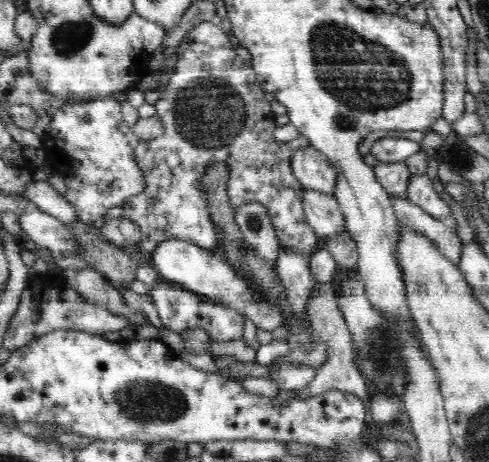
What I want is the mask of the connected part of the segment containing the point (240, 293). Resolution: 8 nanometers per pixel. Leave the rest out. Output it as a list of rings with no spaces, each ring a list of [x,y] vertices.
[[[176,237],[165,238],[151,254],[150,264],[160,278],[176,282],[182,288],[202,297],[226,305],[250,318],[257,329],[274,330],[284,321],[282,311],[276,305],[268,305],[260,301],[247,285],[246,279],[239,275],[232,265],[222,258],[221,253],[206,250],[190,241],[183,241]]]

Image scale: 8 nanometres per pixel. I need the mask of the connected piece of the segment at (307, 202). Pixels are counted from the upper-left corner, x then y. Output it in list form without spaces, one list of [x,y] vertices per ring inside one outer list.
[[[304,190],[304,214],[317,236],[336,236],[345,229],[344,213],[333,195]]]

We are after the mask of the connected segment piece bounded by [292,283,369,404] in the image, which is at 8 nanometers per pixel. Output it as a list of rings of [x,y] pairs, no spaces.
[[[319,283],[316,284],[312,296],[308,298],[308,306],[306,306],[306,313],[308,313],[308,320],[310,327],[313,329],[312,334],[318,341],[322,341],[328,345],[330,356],[324,364],[316,370],[312,382],[303,389],[293,392],[295,398],[310,398],[314,394],[322,394],[326,390],[342,390],[357,396],[365,401],[367,404],[368,394],[366,388],[366,381],[364,375],[360,373],[359,367],[355,364],[355,352],[352,346],[352,333],[346,325],[344,315],[338,309],[337,298],[335,293],[334,283]]]

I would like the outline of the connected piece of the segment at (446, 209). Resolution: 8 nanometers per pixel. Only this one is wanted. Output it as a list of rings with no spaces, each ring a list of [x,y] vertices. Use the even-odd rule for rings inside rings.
[[[426,173],[410,176],[406,192],[410,201],[423,208],[434,218],[444,221],[446,216],[451,215],[450,206],[436,193],[432,181]]]

